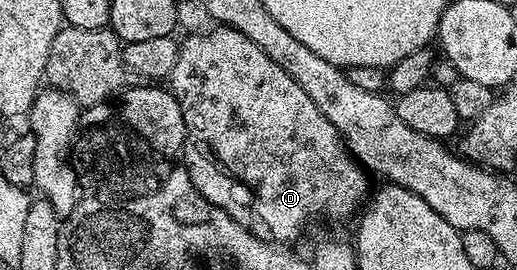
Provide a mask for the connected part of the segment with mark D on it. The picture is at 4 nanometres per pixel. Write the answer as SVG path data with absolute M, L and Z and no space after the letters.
M219 25L206 34L188 34L180 42L177 65L173 65L173 73L169 80L169 90L174 93L177 105L181 105L181 117L185 117L187 146L181 152L181 159L193 185L199 190L201 197L205 197L210 203L229 213L229 217L236 219L259 239L265 239L276 245L294 244L294 239L302 237L303 226L313 222L318 215L324 215L327 219L347 219L351 214L354 216L368 202L368 172L347 148L333 121L329 121L329 117L325 117L325 113L321 113L321 109L313 105L313 97L309 97L309 93L305 93L305 89L301 89L301 85L297 85L297 81L293 81L293 77L289 77L289 73L285 73L285 69L281 69L281 65L277 65L273 57L269 57L269 53L265 53L257 44L249 41L245 33Z

